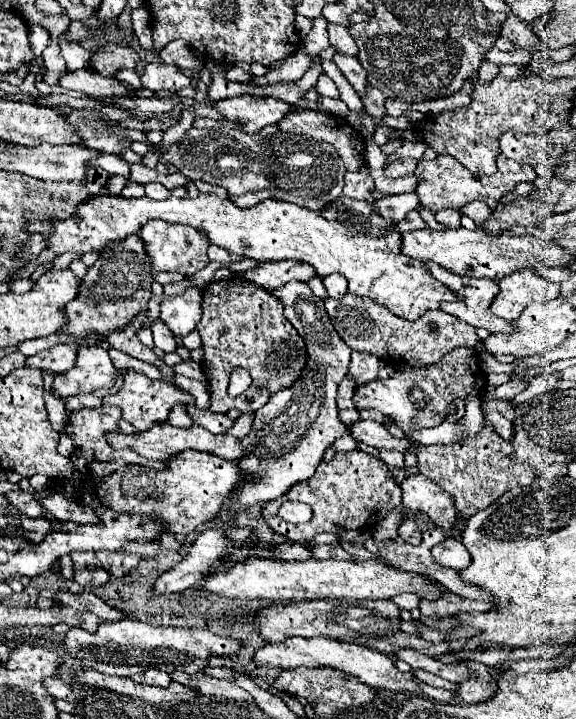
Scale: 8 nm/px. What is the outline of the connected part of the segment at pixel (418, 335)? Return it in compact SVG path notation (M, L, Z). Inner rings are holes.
M347 292L341 300L325 298L325 308L335 330L351 350L377 354L387 364L409 362L417 368L429 366L441 360L447 352L451 352L457 346L475 346L479 342L475 326L455 316L449 316L443 310L423 314L417 322L405 322L403 318L391 314L391 310L385 310L385 306L373 302L371 298L361 298L353 292Z

